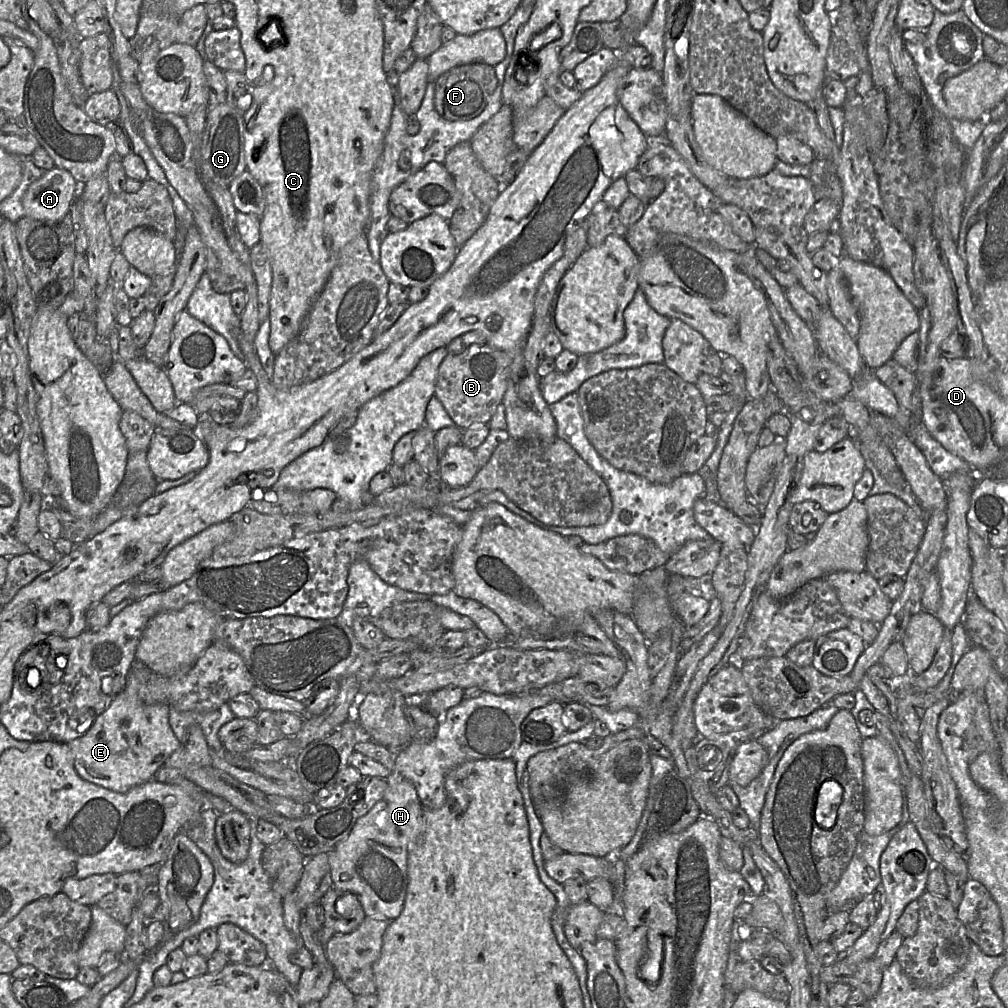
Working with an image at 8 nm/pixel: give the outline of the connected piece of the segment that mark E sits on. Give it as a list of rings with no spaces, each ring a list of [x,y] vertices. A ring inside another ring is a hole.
[[[126,680],[123,690],[82,736],[68,742],[78,775],[93,784],[125,793],[152,780],[181,742],[169,723],[169,707],[164,703],[147,705],[138,697],[135,682]]]

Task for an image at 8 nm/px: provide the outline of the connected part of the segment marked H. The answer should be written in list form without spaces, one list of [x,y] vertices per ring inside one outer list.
[[[391,774],[387,784],[383,798],[357,820],[349,835],[335,846],[328,857],[333,887],[356,895],[365,915],[377,920],[394,920],[402,912],[408,885],[408,854],[423,827],[423,806],[414,785],[395,774]]]

